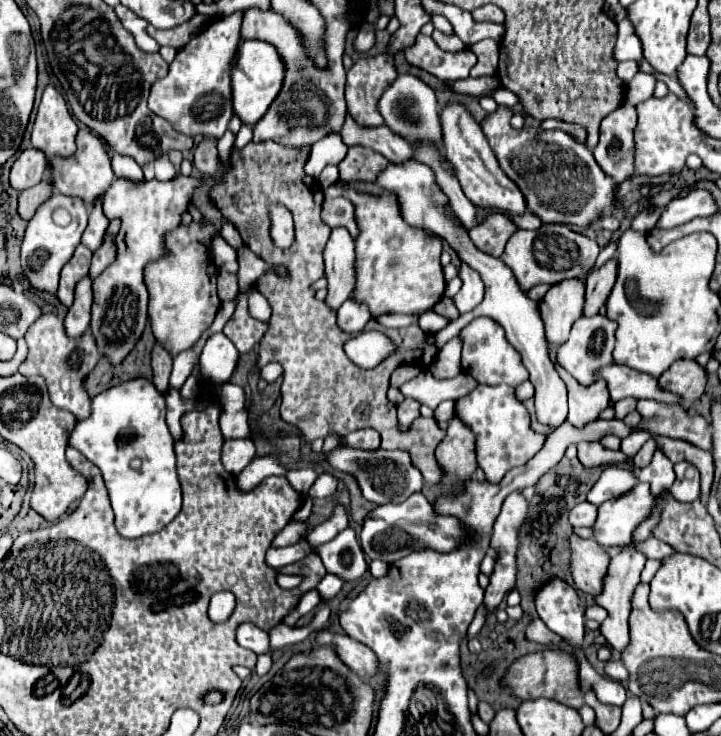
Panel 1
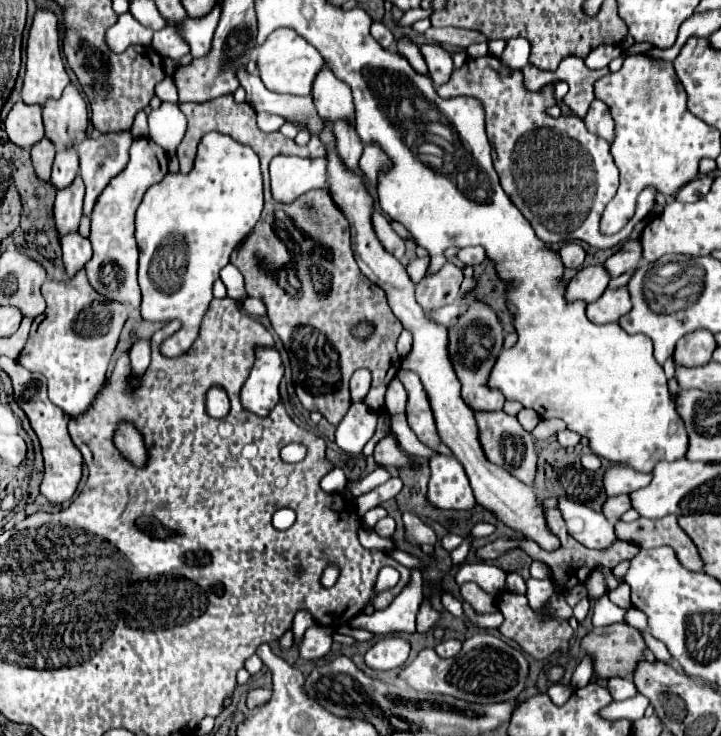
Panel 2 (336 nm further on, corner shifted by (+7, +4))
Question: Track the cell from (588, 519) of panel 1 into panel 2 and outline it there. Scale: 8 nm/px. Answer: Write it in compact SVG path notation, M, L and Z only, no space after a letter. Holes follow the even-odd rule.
M617 495L617 497L609 497L603 505L603 515L609 521L617 521L625 511L631 509L631 501L629 495Z

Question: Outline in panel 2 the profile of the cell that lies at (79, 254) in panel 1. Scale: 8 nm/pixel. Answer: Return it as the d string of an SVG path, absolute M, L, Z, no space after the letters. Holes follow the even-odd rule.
M81 175L73 179L73 185L69 189L59 189L55 199L55 221L59 235L77 231L79 219L81 219L81 207L83 207L83 195L85 185L81 181Z

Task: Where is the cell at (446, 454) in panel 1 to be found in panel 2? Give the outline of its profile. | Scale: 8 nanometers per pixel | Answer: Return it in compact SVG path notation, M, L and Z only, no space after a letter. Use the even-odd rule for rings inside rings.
M475 297L471 305L467 305L465 313L461 313L461 317L457 317L457 321L453 323L453 329L449 329L449 359L453 363L457 379L461 381L461 397L471 409L493 411L501 409L505 403L503 393L499 389L489 389L487 385L489 373L503 349L503 337L505 329L497 313L479 297Z

